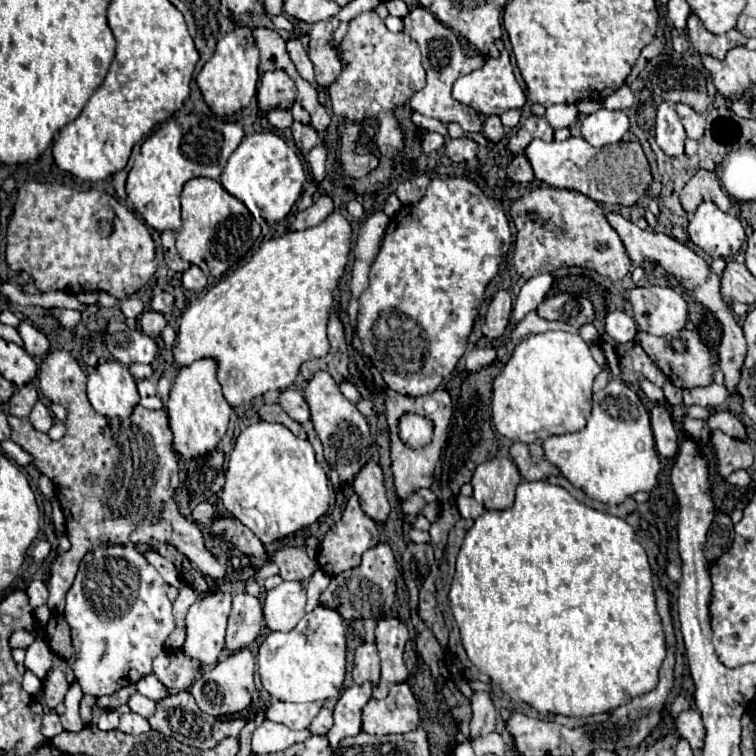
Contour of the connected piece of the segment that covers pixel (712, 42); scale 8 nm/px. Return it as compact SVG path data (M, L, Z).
M691 13L687 19L687 35L697 53L705 53L705 55L711 55L717 59L723 59L731 47L747 43L747 37L741 35L737 29L731 29L723 37L707 31L695 13Z

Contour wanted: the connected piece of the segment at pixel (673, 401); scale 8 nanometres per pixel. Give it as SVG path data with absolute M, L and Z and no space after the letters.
M672 383L662 387L666 400L671 405L677 405L682 402L682 389L675 387Z

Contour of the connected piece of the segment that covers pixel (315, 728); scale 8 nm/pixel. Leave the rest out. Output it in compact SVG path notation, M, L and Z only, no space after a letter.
M323 707L323 709L319 711L319 715L313 719L309 731L311 731L313 735L327 735L327 731L331 729L331 725L333 725L331 709L329 709L329 707Z

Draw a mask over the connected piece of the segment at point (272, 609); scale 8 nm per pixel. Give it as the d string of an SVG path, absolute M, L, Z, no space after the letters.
M283 581L267 591L263 615L271 631L289 631L305 615L305 587L301 581Z

